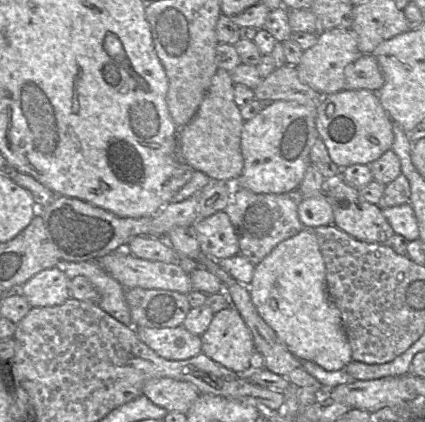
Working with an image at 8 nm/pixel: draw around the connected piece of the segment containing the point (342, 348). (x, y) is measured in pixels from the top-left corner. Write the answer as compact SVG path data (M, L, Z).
M305 228L280 242L255 265L248 291L259 315L296 358L338 371L352 362L351 346L341 313L327 290L326 267L314 229Z

